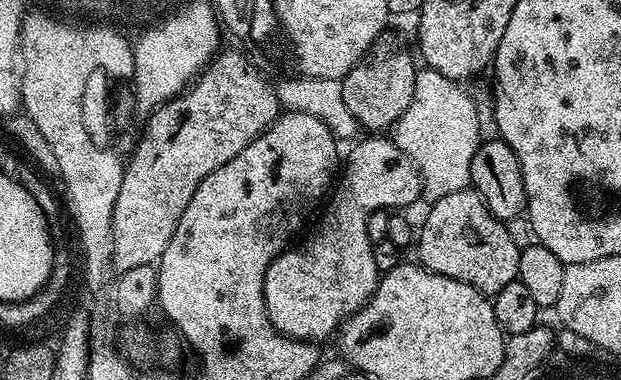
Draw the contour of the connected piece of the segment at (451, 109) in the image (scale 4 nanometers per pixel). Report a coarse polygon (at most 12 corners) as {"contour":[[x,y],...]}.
{"contour":[[420,67],[393,129],[434,202],[471,182],[479,112]]}

